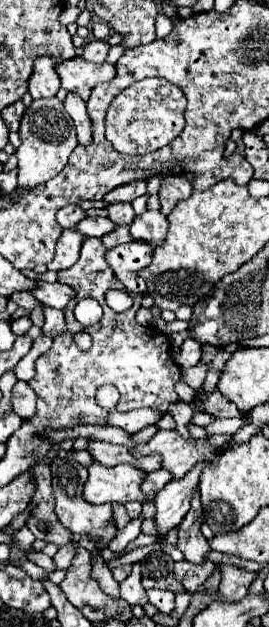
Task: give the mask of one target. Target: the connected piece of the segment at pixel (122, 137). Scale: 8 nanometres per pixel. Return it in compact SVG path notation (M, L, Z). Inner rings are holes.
M146 78L118 94L106 114L106 138L122 154L148 154L184 130L186 98L178 86L162 78Z

